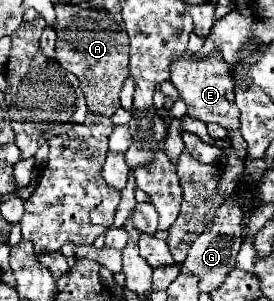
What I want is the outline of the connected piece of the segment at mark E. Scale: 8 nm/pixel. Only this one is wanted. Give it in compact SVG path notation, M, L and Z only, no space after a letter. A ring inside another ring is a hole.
M183 55L181 59L173 61L169 81L175 85L181 99L185 101L187 115L203 123L219 123L221 127L225 127L229 131L235 153L243 159L247 155L247 145L245 145L245 139L241 137L239 109L235 105L235 93L233 93L233 79L225 61L219 55L209 57L205 61L193 61L191 55Z

